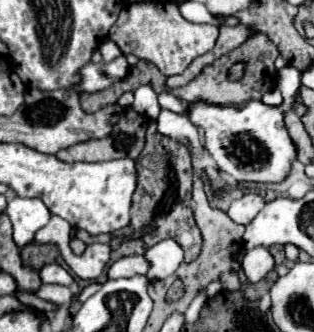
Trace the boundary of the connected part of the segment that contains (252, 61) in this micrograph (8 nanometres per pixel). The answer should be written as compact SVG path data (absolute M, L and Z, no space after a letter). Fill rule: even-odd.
M257 33L253 37L249 37L241 47L237 47L235 51L219 57L213 65L207 65L195 79L191 79L185 87L179 89L171 89L171 93L179 99L185 99L187 103L195 101L195 99L203 99L209 103L219 103L219 105L241 105L245 101L251 99L261 99L267 91L271 91L275 87L275 59L277 59L279 51L275 49L273 41L265 35L265 33ZM235 61L245 61L247 69L241 81L229 81L227 79L227 69L231 67L231 63Z

